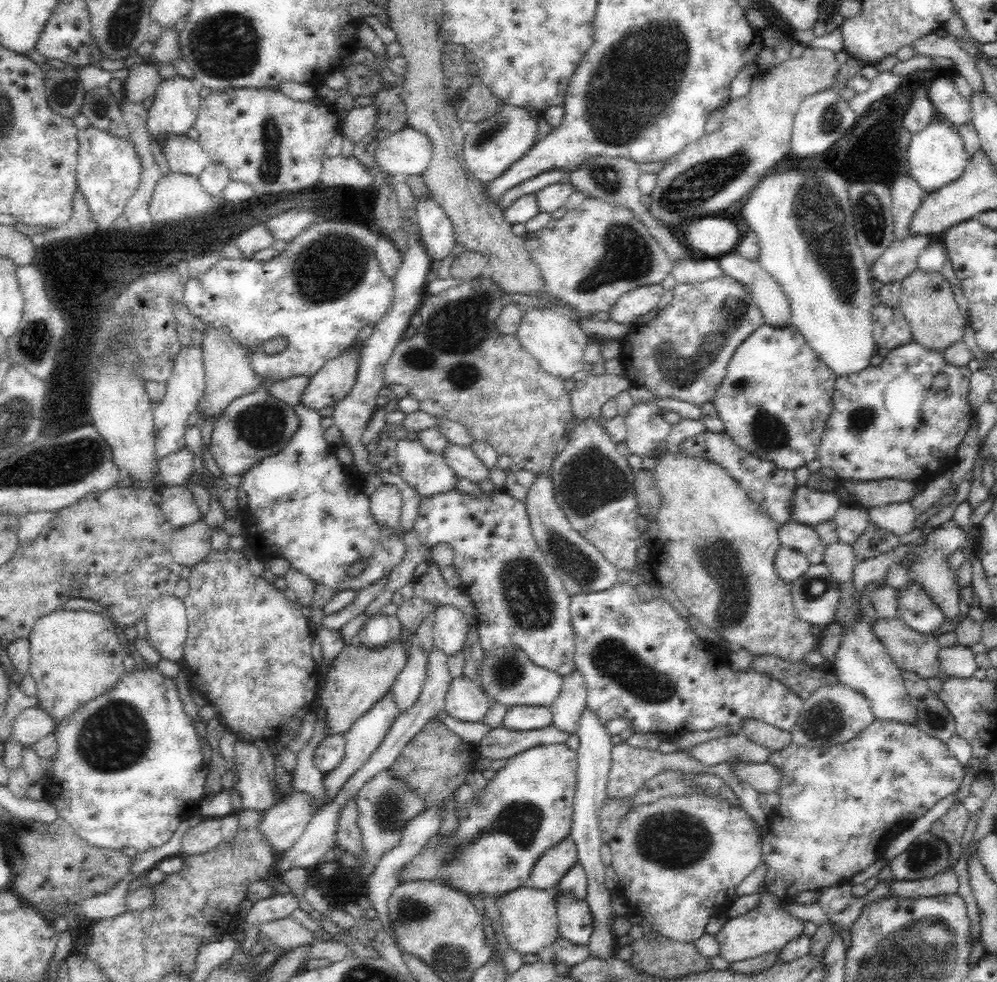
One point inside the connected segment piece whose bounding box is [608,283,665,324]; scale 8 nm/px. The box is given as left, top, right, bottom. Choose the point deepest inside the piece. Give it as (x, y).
(636, 302)

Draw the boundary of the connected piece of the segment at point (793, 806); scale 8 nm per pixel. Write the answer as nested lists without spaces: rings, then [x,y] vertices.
[[[876,718],[859,735],[846,742],[834,744],[834,746],[829,746],[825,749],[798,746],[796,743],[791,742],[783,749],[771,751],[767,761],[772,766],[775,766],[779,770],[779,774],[781,774],[779,787],[777,788],[780,801],[778,806],[768,813],[768,826],[762,837],[762,857],[766,859],[765,863],[768,865],[768,874],[757,893],[760,894],[760,904],[756,908],[748,910],[746,914],[741,914],[734,918],[730,917],[723,927],[714,934],[721,947],[719,956],[730,964],[740,962],[740,960],[747,960],[748,958],[756,958],[756,956],[762,956],[762,954],[768,954],[772,950],[782,950],[794,938],[800,936],[803,933],[804,923],[786,911],[785,907],[789,905],[785,903],[786,900],[794,900],[801,891],[818,891],[828,886],[849,881],[856,874],[867,869],[870,864],[879,860],[879,855],[885,850],[888,842],[893,836],[900,833],[906,827],[906,824],[909,825],[916,818],[929,812],[936,805],[936,802],[940,802],[940,799],[946,798],[948,794],[959,790],[966,770],[964,765],[960,765],[960,761],[950,754],[947,743],[926,734],[916,725],[894,721],[894,719],[882,721]]]

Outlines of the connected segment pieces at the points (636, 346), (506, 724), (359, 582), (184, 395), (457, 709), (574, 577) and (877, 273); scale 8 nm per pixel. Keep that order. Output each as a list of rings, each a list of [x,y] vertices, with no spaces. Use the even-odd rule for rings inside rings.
[[[732,277],[677,282],[672,291],[673,299],[656,317],[622,339],[619,360],[634,385],[645,386],[656,397],[700,407],[714,399],[736,349],[765,322],[751,292]]]
[[[518,705],[509,707],[503,718],[502,726],[508,730],[538,730],[551,724],[549,706]]]
[[[296,404],[293,408],[300,419],[298,430],[290,437],[290,440],[276,452],[276,454],[267,456],[260,462],[256,462],[256,465],[248,468],[248,471],[244,472],[239,477],[240,484],[247,494],[248,516],[246,516],[246,530],[250,532],[250,545],[254,548],[257,557],[265,557],[268,559],[269,557],[280,556],[285,558],[290,562],[291,568],[299,570],[302,574],[315,580],[317,584],[322,584],[326,588],[331,588],[336,592],[348,589],[360,590],[366,588],[366,586],[370,586],[372,582],[378,582],[378,580],[382,580],[384,576],[388,576],[390,571],[402,562],[404,552],[406,552],[403,536],[398,535],[398,533],[392,533],[392,529],[388,529],[384,527],[384,525],[380,525],[380,523],[376,522],[376,519],[374,519],[374,515],[372,515],[372,511],[370,510],[370,497],[368,497],[361,488],[365,476],[344,472],[346,466],[342,465],[339,462],[338,457],[336,457],[335,452],[337,444],[330,444],[324,439],[326,431],[324,431],[325,429],[320,425],[320,422],[322,422],[320,412],[314,408],[309,408],[304,404]],[[358,560],[363,560],[365,565],[359,573],[352,573],[350,566],[354,565]]]
[[[193,343],[190,346],[183,346],[180,354],[174,358],[174,368],[170,374],[170,380],[165,382],[166,394],[162,401],[153,408],[154,430],[156,440],[154,448],[156,449],[156,459],[162,460],[163,456],[172,454],[178,448],[184,448],[186,420],[198,408],[200,398],[204,396],[206,371],[204,371],[204,361],[202,361],[202,349]]]
[[[464,676],[452,677],[445,696],[447,714],[462,722],[481,722],[491,702],[478,682]]]
[[[549,473],[537,475],[535,482],[529,487],[524,503],[530,519],[532,536],[556,576],[563,582],[568,594],[600,592],[618,583],[616,566],[608,562],[608,559],[604,558],[604,555],[588,539],[572,528],[568,517],[555,499],[552,477]]]
[[[914,234],[904,240],[894,239],[880,258],[868,266],[868,275],[876,286],[892,281],[901,281],[918,269],[917,260],[930,244],[930,235]]]

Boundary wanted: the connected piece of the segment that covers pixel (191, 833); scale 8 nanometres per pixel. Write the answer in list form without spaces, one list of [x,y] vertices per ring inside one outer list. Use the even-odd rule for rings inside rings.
[[[214,817],[212,820],[197,818],[189,822],[187,824],[188,832],[182,838],[181,855],[202,855],[219,846],[223,842],[221,823],[220,817]]]

